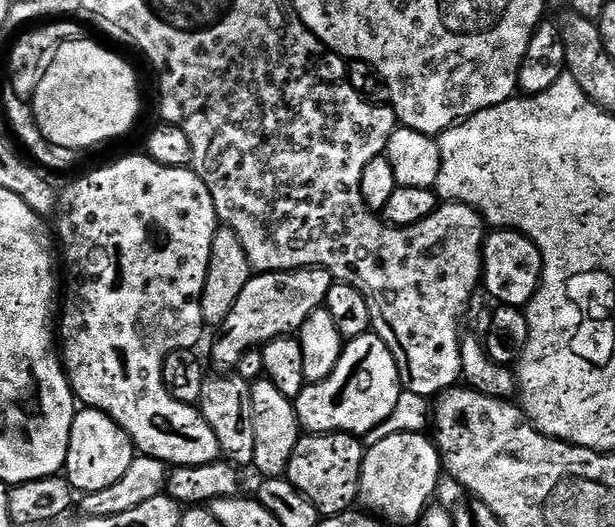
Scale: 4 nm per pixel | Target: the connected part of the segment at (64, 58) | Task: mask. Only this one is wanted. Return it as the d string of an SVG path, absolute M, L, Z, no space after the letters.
M76 40L64 44L56 52L54 63L44 72L32 99L34 118L38 121L40 132L52 144L75 152L102 146L113 138L122 138L134 126L138 109L142 102L138 99L138 78L134 70L118 54L105 50L93 40Z

